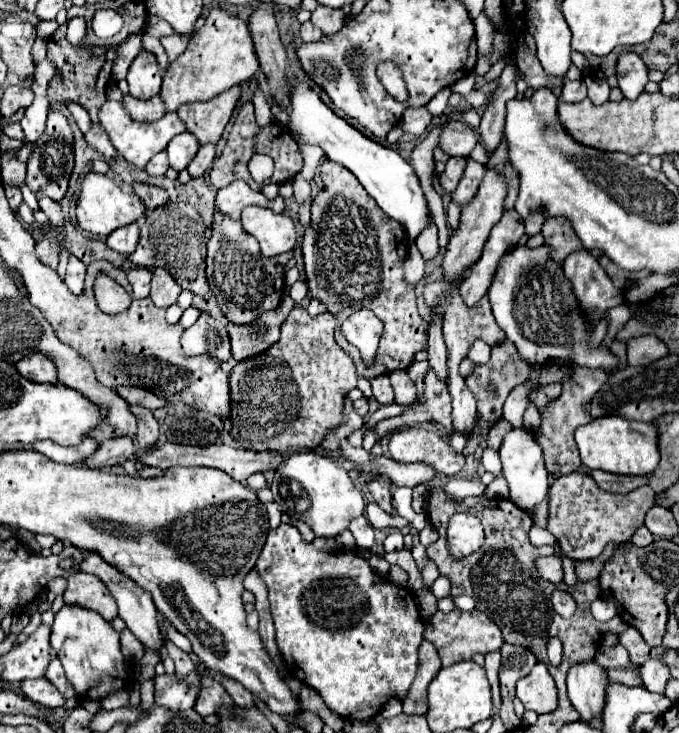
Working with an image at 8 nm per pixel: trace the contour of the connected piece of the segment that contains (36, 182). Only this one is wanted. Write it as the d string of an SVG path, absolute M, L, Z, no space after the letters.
M51 110L49 118L47 118L47 124L45 124L45 132L47 134L37 138L35 150L31 152L31 156L27 160L27 186L33 190L37 200L47 196L47 198L51 198L55 202L61 202L63 196L67 194L69 178L71 178L73 166L75 166L73 130L71 130L67 118L61 112Z

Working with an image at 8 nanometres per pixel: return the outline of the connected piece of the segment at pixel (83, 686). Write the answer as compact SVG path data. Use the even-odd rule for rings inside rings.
M65 604L55 614L55 622L51 626L51 646L57 650L67 680L75 686L79 698L101 700L105 694L123 688L131 680L131 672L127 672L131 668L121 654L119 634L107 620L103 620L103 616L93 610L77 604Z

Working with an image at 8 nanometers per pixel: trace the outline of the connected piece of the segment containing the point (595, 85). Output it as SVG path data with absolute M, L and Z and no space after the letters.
M585 76L583 82L587 84L587 90L589 90L589 100L593 100L593 104L605 104L609 100L609 84L599 80L599 78L593 78L593 76Z

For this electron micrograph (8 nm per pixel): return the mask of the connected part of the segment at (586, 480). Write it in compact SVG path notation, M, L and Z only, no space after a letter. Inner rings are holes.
M573 472L557 478L549 488L549 516L547 530L555 536L559 554L571 560L595 558L609 542L629 542L633 532L643 526L643 518L655 504L651 486L641 486L627 496L613 496L597 488L589 474Z

